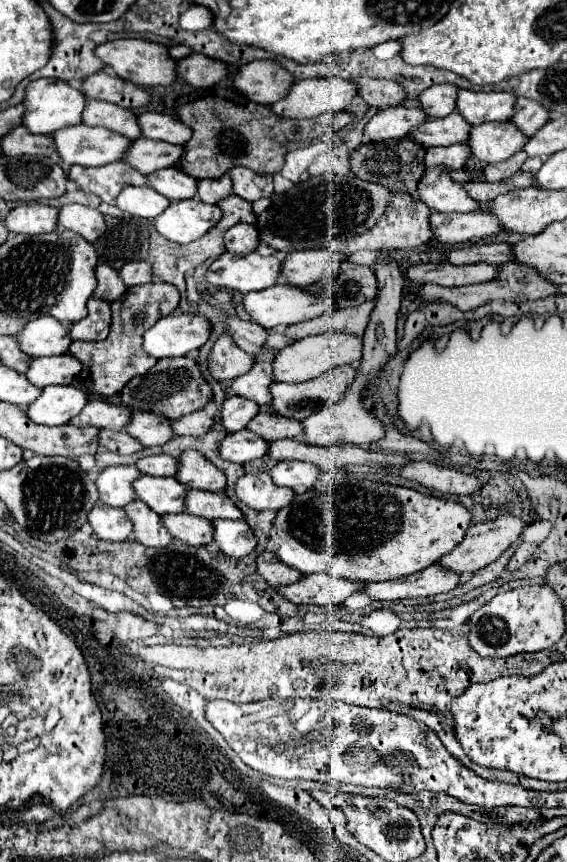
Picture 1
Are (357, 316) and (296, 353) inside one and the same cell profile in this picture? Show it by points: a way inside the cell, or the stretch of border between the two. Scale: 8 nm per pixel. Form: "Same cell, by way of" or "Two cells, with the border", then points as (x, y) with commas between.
Two cells, with the border (292, 341), (296, 342), (309, 336), (323, 335), (324, 333), (331, 332), (342, 332), (362, 338)

